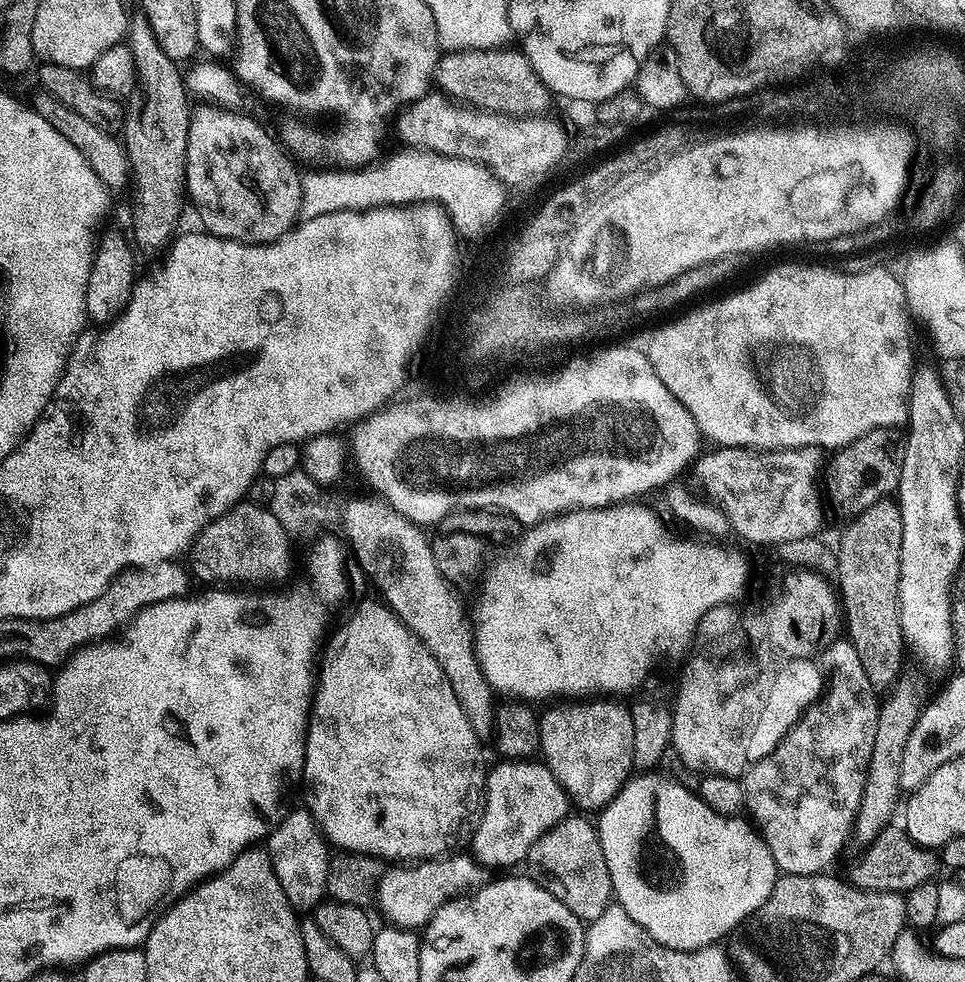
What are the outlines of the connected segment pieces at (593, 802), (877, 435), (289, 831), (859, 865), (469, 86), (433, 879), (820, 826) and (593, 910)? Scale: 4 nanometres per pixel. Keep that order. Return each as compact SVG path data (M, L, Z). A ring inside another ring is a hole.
M568 698L563 702L552 702L545 712L539 713L540 746L539 755L543 763L564 787L569 799L580 808L603 810L622 786L633 775L634 725L631 722L631 707L619 704L616 698Z
M886 428L874 430L831 453L832 464L825 463L822 468L822 488L834 511L847 518L858 517L873 507L874 502L891 497L899 489L904 454L898 440L896 444L891 435L894 436Z
M289 811L283 816L280 824L266 838L266 851L278 874L278 882L282 882L282 890L293 908L312 910L325 899L328 891L330 845L311 811L303 811Z
M896 822L884 827L863 851L864 853L853 862L852 869L848 872L849 878L852 879L850 881L851 887L862 892L899 892L907 894L910 890L914 890L914 886L922 886L929 883L935 877L932 875L935 874L936 868L938 869L937 853L913 843L903 827Z
M501 46L498 48L467 48L465 52L444 52L436 62L434 84L444 96L459 102L464 106L471 106L476 110L496 113L509 117L539 117L547 113L546 110L554 101L553 93L538 78L534 66L524 57L524 53L516 46Z
M449 854L430 860L392 866L387 869L380 883L378 908L384 911L389 925L420 930L427 925L440 907L458 896L471 894L489 883L490 872L471 854Z
M847 638L833 639L832 644L822 653L822 664L826 669L826 691L805 709L792 729L776 742L776 748L766 754L760 761L753 763L752 767L742 777L744 807L747 815L750 817L756 831L766 842L777 869L786 876L814 876L823 873L825 870L831 869L828 867L839 858L844 843L847 842L848 836L850 840L856 827L856 815L860 813L860 803L864 797L864 787L868 781L870 758L874 754L874 740L878 729L878 716L882 700L877 690L870 684L870 679L866 678L865 667L862 666L861 659L858 658L858 651Z
M580 814L571 815L564 823L559 824L558 826L551 829L547 832L542 838L538 838L538 842L534 842L534 846L528 852L528 858L526 861L527 867L532 867L532 872L530 871L531 879L535 880L536 883L542 885L544 889L547 890L550 894L554 894L554 898L558 898L558 902L562 902L568 909L575 914L582 922L591 922L602 918L602 914L607 910L608 905L613 903L614 897L612 894L612 883L610 882L610 870L606 866L606 858L602 854L602 846L600 845L600 834L595 823L592 824L588 820L583 820L582 817L576 816Z

